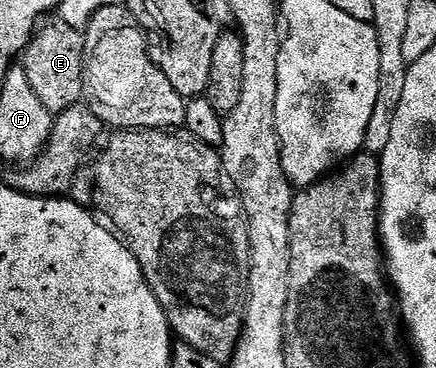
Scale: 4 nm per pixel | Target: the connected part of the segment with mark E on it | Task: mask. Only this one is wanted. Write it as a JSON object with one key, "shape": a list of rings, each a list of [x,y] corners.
{"shape":[[[54,21],[46,27],[38,26],[23,52],[27,81],[31,81],[31,89],[35,89],[35,97],[39,97],[39,101],[43,101],[43,105],[47,105],[49,111],[60,113],[82,102],[85,89],[83,73],[87,54],[85,37],[82,32],[71,29],[71,25]]]}

